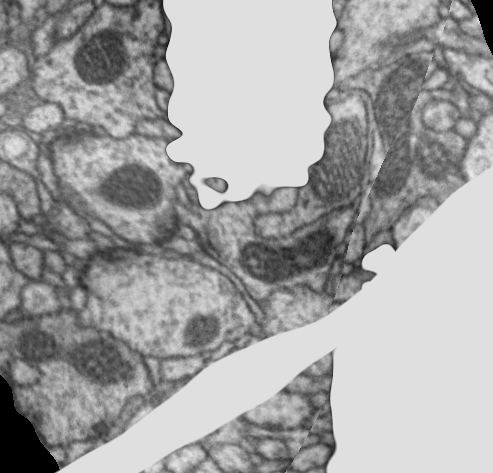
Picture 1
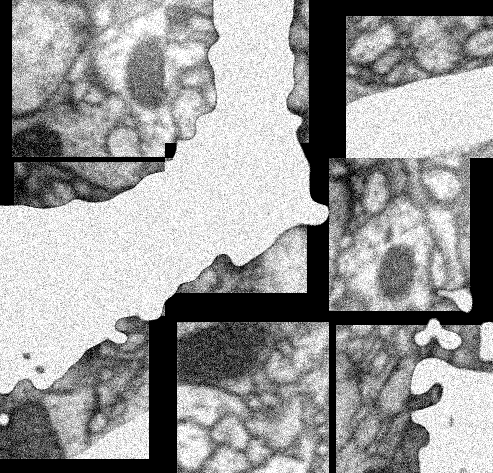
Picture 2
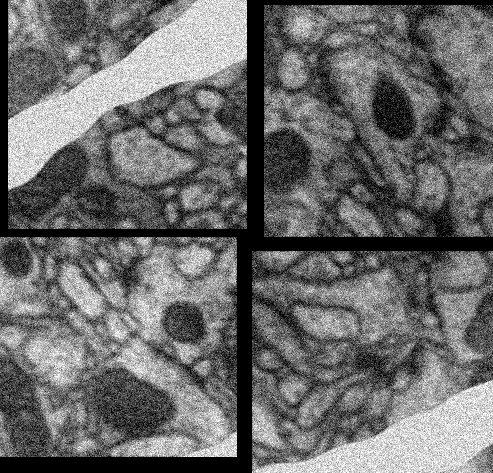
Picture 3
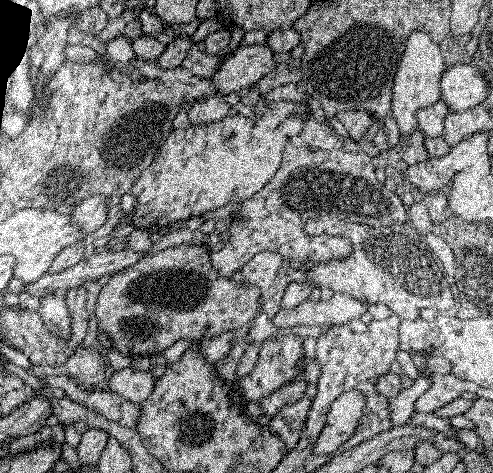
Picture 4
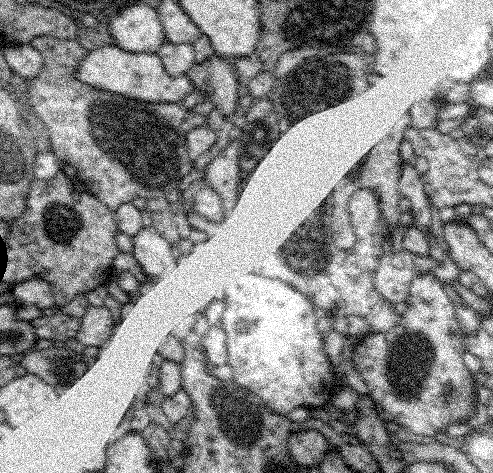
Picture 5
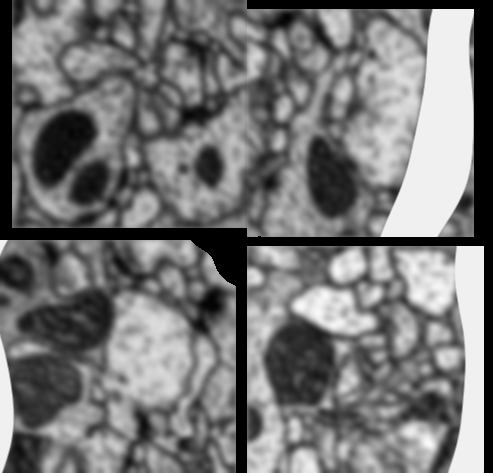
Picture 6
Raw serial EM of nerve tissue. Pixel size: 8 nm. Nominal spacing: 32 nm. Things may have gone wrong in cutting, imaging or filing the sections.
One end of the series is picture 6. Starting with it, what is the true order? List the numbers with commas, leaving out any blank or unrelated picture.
6, 4, 5, 2, 3, 1

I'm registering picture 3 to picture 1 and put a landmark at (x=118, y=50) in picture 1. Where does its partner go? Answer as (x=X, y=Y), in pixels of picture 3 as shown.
(x=293, y=180)

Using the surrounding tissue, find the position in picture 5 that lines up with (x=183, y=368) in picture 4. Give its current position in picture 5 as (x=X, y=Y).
(x=488, y=353)

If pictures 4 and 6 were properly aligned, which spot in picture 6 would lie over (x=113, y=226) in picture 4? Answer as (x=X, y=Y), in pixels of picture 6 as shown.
(x=462, y=218)

